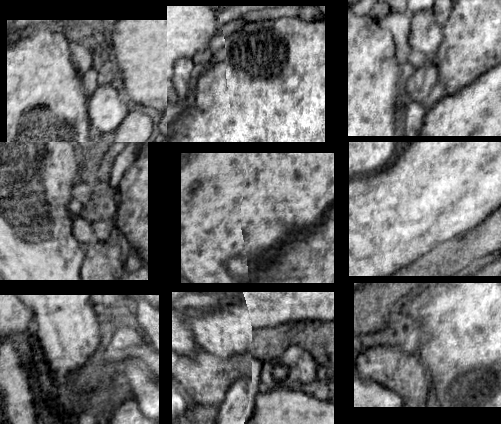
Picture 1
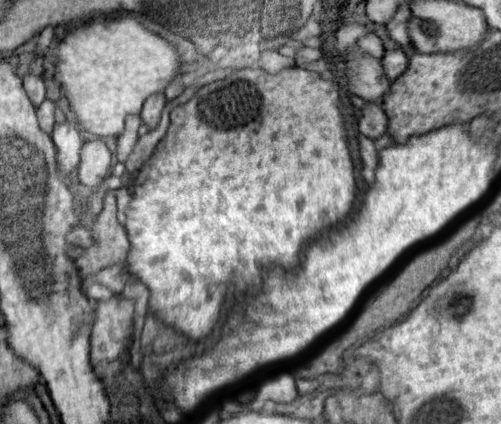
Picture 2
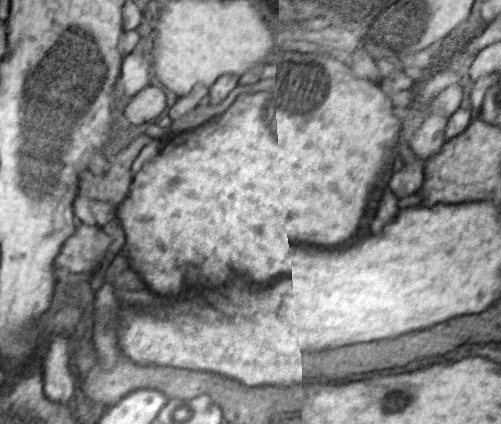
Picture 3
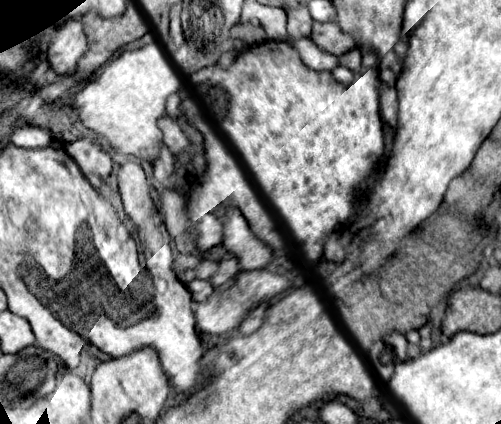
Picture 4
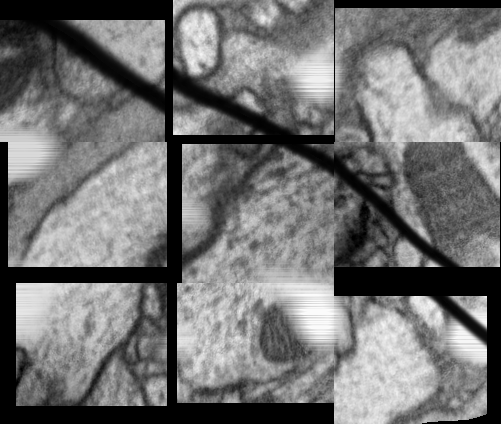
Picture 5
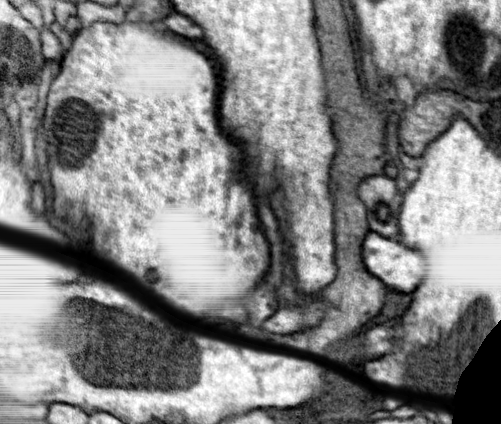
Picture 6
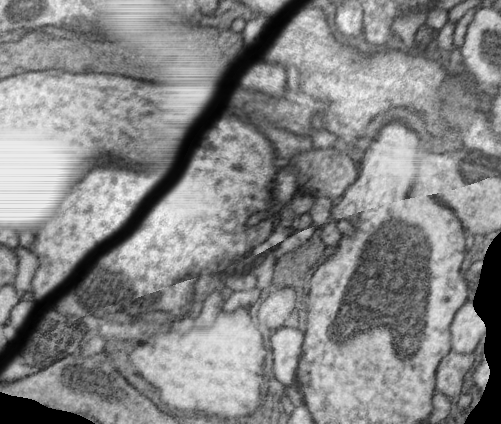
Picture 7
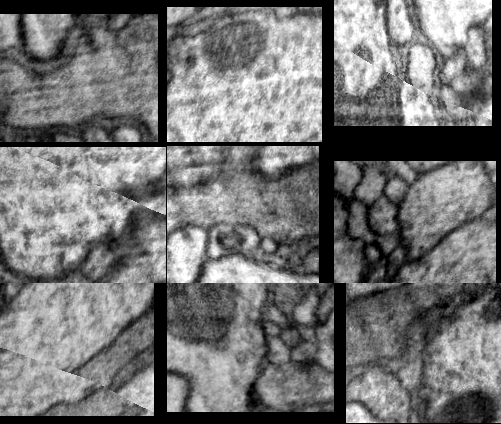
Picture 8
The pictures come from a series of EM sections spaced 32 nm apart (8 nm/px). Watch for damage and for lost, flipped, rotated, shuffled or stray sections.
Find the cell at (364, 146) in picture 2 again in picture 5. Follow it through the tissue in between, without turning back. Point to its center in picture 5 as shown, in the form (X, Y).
(151, 306)

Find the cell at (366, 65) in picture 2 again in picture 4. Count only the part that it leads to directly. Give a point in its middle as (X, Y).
(331, 37)

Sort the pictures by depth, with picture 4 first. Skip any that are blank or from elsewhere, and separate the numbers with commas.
4, 8, 7, 5, 6, 1, 3, 2

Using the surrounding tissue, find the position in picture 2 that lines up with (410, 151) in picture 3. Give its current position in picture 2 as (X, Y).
(362, 99)

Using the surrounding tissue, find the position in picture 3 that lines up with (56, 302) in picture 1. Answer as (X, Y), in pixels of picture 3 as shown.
(23, 248)

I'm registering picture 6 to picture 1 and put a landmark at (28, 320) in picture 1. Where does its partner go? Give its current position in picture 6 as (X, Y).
(263, 416)

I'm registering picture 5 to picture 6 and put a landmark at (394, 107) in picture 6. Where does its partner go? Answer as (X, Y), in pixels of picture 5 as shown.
(93, 110)

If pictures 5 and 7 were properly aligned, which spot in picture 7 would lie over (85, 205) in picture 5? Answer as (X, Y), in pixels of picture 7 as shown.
(77, 89)

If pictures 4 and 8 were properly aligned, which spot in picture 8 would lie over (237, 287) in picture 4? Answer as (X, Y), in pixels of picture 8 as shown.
(307, 373)

